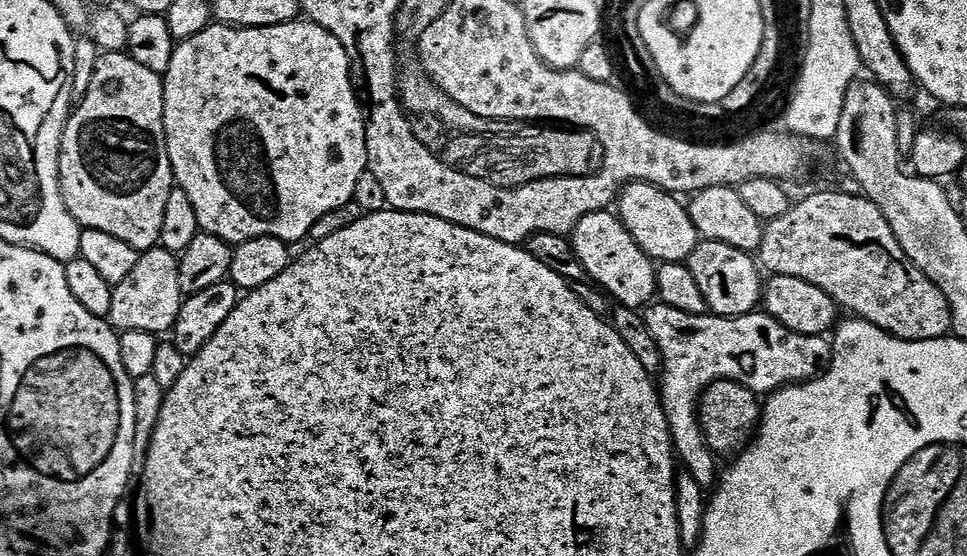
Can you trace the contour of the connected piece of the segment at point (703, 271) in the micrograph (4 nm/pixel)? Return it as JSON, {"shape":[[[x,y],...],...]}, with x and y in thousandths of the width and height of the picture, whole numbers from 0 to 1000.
{"shape":[[[725,430],[709,469],[714,493],[730,529],[732,559],[738,568],[775,568],[787,552],[791,505],[786,505],[788,482],[777,453],[755,442],[751,435]]]}

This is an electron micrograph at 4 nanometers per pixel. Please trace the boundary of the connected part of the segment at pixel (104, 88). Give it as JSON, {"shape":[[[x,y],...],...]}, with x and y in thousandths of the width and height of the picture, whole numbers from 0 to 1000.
{"shape":[[[131,92],[110,94],[100,106],[97,140],[93,147],[93,155],[86,160],[85,171],[87,174],[84,176],[83,189],[73,196],[70,221],[66,225],[66,239],[62,257],[62,333],[68,371],[74,379],[74,390],[82,399],[84,412],[110,414],[111,419],[118,421],[120,428],[134,435],[134,442],[139,442],[142,453],[151,455],[165,439],[168,392],[172,392],[172,362],[176,358],[180,336],[178,293],[174,275],[172,234],[170,232],[170,146],[166,131],[152,122]]]}

